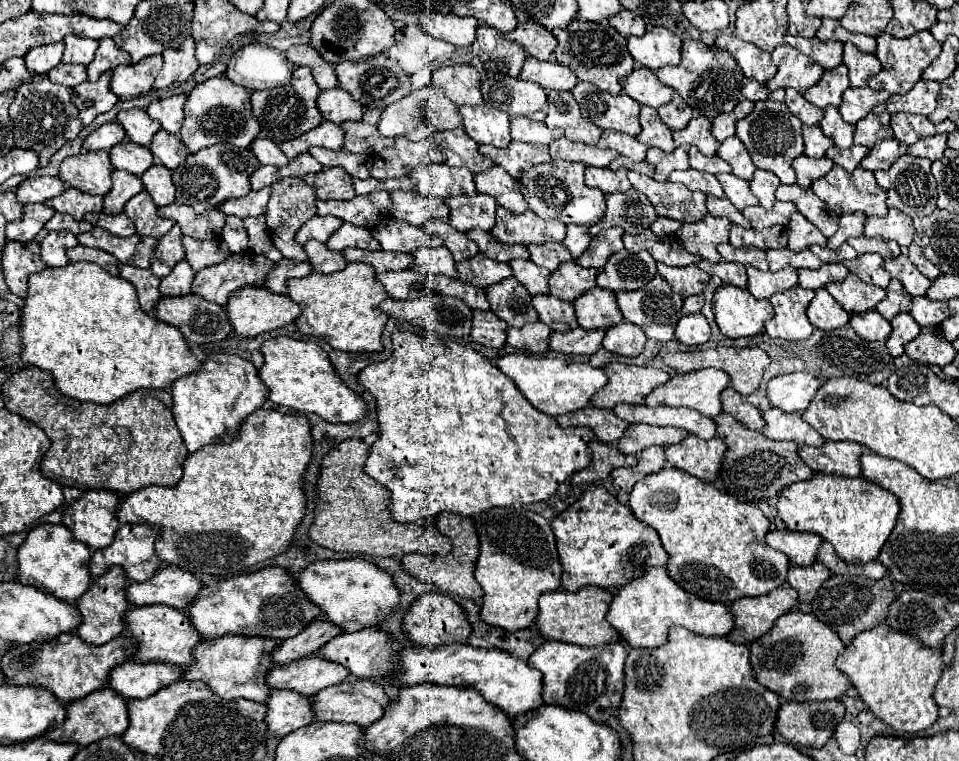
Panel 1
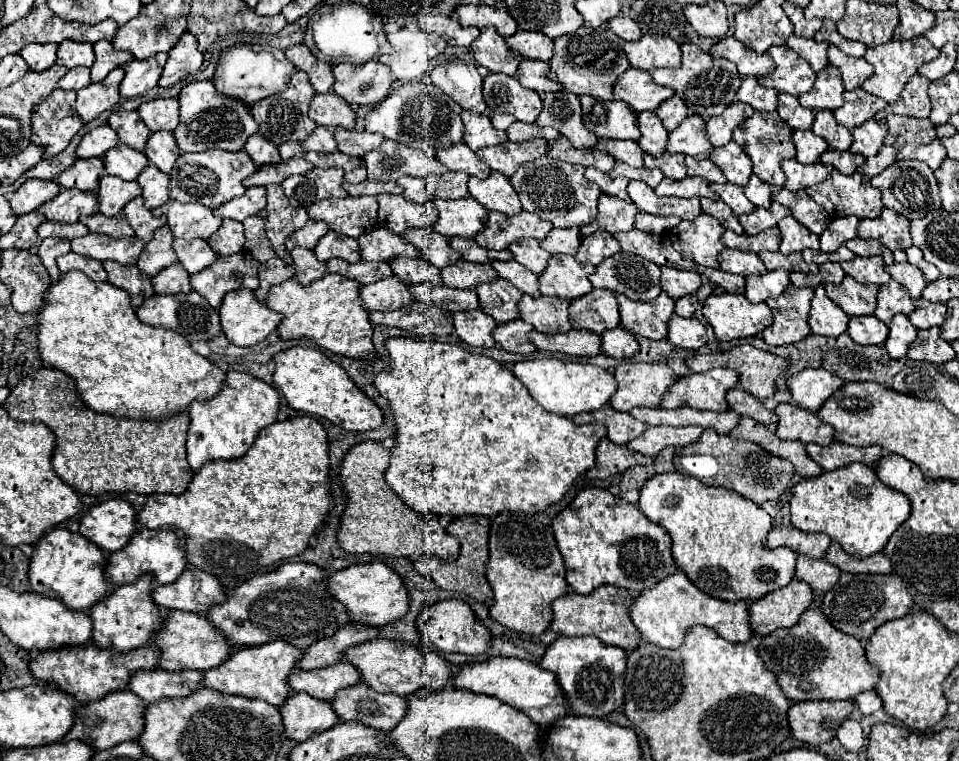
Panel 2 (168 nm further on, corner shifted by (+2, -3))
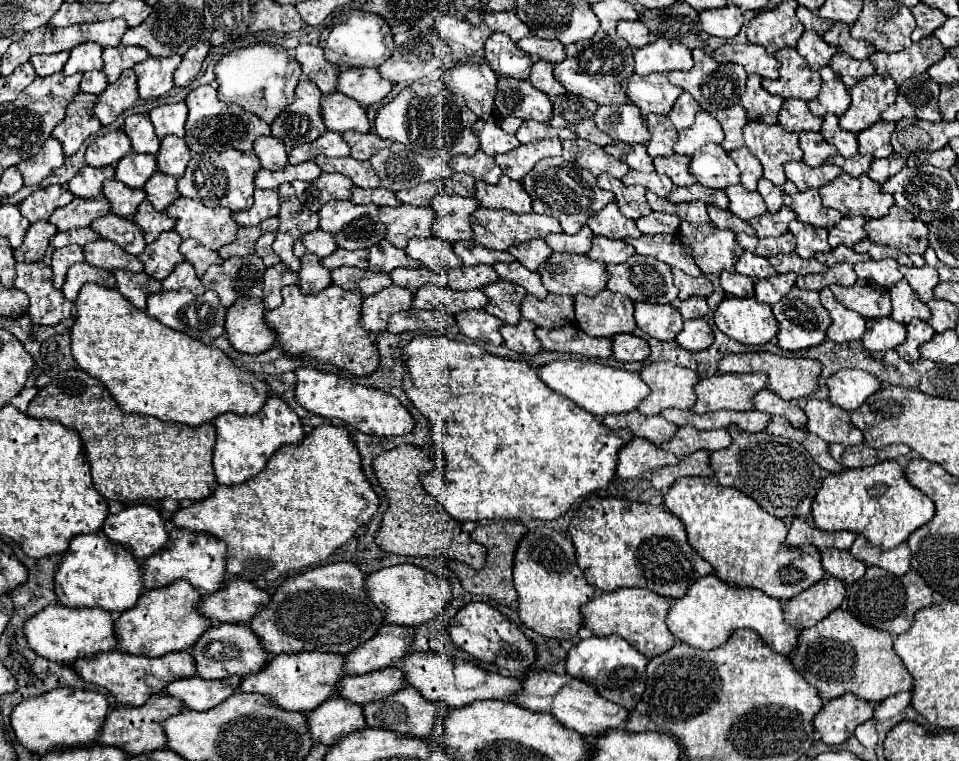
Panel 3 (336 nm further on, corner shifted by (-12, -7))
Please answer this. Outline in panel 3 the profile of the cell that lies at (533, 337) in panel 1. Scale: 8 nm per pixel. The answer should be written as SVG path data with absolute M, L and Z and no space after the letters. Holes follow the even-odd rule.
M522 319L518 325L502 325L500 327L506 347L516 353L528 353L528 355L536 355L542 349L534 331L536 331L536 325L526 319Z

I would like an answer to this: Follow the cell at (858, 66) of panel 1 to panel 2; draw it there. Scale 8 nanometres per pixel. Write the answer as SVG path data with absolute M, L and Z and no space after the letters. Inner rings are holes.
M830 45L830 49L828 49L828 59L830 59L830 65L834 65L842 71L842 81L848 91L854 87L862 87L862 83L874 73L874 67L866 59L850 57L834 45Z

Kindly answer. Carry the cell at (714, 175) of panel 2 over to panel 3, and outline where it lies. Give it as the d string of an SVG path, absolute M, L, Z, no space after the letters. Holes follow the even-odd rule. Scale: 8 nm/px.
M716 143L704 145L690 161L692 175L698 183L712 189L726 189L740 183L740 171L730 155Z

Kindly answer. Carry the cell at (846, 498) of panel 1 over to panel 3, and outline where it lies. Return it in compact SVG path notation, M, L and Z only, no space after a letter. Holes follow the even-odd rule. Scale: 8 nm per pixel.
M882 461L872 467L844 469L828 475L812 503L812 517L818 529L848 529L884 549L892 549L906 541L912 531L934 517L934 511L932 499L908 483L898 461Z

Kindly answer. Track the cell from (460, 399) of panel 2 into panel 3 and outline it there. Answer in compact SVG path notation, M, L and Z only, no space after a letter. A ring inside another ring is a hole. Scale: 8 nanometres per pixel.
M416 335L412 339L412 343L404 349L406 357L408 357L408 377L404 379L404 391L406 397L414 403L414 407L432 423L434 429L434 443L436 447L442 449L443 458L446 462L446 471L433 471L422 473L420 480L424 489L434 495L436 499L440 499L440 503L446 507L446 511L452 515L452 518L461 521L480 521L482 519L494 519L494 517L502 517L502 519L522 519L522 517L534 517L534 519L542 519L542 521L552 521L562 517L576 499L586 497L594 491L604 491L608 489L610 481L616 475L616 463L618 463L618 451L632 439L632 431L612 431L610 427L604 427L604 423L598 423L598 419L584 411L582 407L570 403L570 399L564 399L562 395L556 395L552 389L548 389L548 385L544 385L544 381L538 377L538 369L534 369L530 363L526 361L512 361L512 359L504 359L498 355L492 355L488 351L484 351L478 343L464 343L464 341L454 341L448 339L444 335L434 337L434 335Z

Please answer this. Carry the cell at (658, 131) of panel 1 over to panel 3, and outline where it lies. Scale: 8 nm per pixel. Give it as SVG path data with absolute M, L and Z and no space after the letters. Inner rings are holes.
M648 115L646 117L646 125L650 131L650 141L646 143L648 147L648 155L650 157L668 157L674 153L674 143L678 137L678 131L674 129L672 121L668 119L668 115Z

